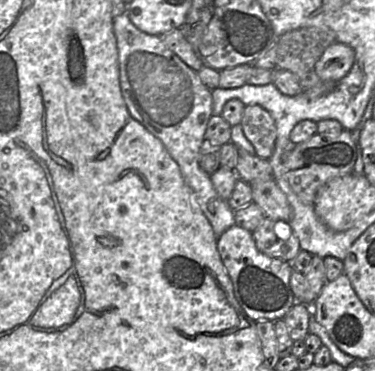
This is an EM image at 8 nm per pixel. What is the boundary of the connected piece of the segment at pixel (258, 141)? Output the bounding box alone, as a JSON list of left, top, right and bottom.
[240,105,277,159]

